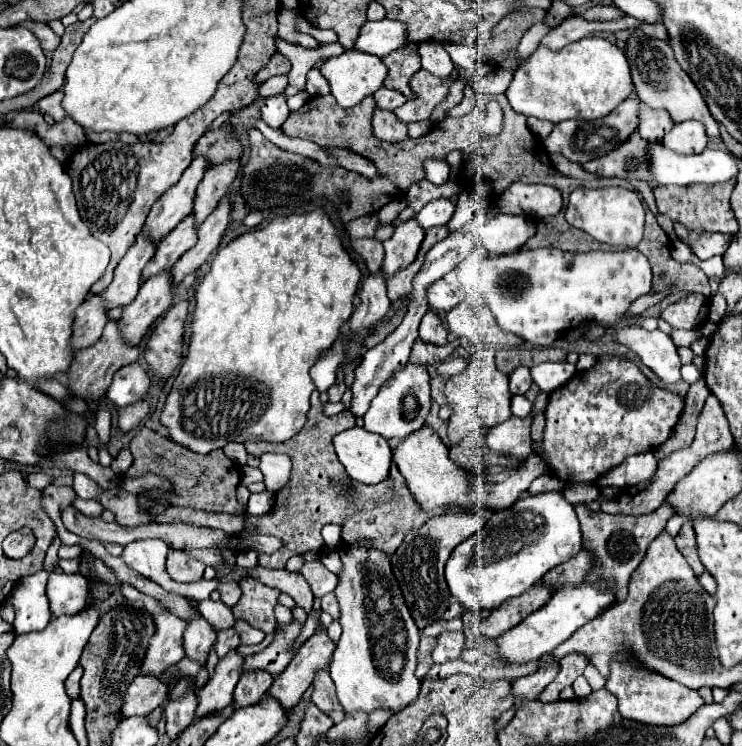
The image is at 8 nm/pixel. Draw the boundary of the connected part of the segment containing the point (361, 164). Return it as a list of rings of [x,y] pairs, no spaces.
[[[340,149],[334,153],[338,157],[338,163],[350,171],[362,173],[366,177],[378,177],[378,169],[372,165],[372,161],[368,161],[362,155],[350,155],[346,149]]]

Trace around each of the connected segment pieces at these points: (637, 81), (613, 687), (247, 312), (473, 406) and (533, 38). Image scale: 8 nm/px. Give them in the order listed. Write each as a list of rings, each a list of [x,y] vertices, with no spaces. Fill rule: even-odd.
[[[638,33],[638,35],[632,35],[628,39],[628,43],[626,43],[626,57],[628,57],[630,69],[632,69],[634,89],[636,89],[638,97],[640,97],[640,101],[644,101],[652,109],[668,111],[674,123],[682,123],[682,121],[688,121],[688,119],[698,119],[706,127],[708,139],[710,141],[718,139],[720,137],[718,121],[710,115],[702,93],[692,83],[688,73],[684,73],[684,69],[676,63],[672,47],[666,41],[644,37],[642,33]],[[638,35],[642,39],[638,39]]]
[[[622,651],[610,661],[610,675],[606,679],[606,689],[618,697],[618,711],[624,719],[638,721],[642,725],[658,725],[658,727],[674,727],[684,723],[690,715],[696,713],[704,705],[704,699],[698,691],[688,689],[652,669],[648,669],[642,661],[638,661],[630,651]]]
[[[316,207],[314,211],[302,213],[302,215],[286,215],[286,217],[274,217],[264,229],[248,231],[234,241],[230,241],[226,247],[222,247],[212,263],[210,273],[202,279],[198,291],[196,291],[196,309],[192,319],[192,339],[188,347],[188,355],[180,367],[180,373],[172,385],[172,391],[166,397],[164,409],[162,409],[162,425],[170,429],[170,439],[196,451],[196,453],[210,453],[214,449],[224,447],[230,441],[244,443],[246,439],[268,439],[268,441],[286,441],[294,437],[306,423],[306,411],[310,409],[310,395],[314,391],[314,381],[310,377],[310,367],[316,363],[322,349],[328,349],[340,335],[340,327],[350,319],[354,311],[354,297],[362,283],[362,271],[350,251],[344,247],[342,237],[326,213],[324,207]]]
[[[492,347],[474,353],[468,359],[466,369],[448,379],[444,393],[446,393],[448,405],[452,407],[452,417],[448,423],[448,437],[450,437],[452,445],[456,445],[464,435],[468,435],[472,431],[480,431],[482,427],[494,427],[512,415],[510,413],[512,393],[508,389],[508,375],[498,371],[498,367],[494,363]]]
[[[536,23],[532,29],[528,29],[528,33],[522,37],[522,41],[518,45],[518,55],[526,59],[536,49],[536,45],[540,45],[540,39],[548,33],[548,29],[550,27],[544,23]]]

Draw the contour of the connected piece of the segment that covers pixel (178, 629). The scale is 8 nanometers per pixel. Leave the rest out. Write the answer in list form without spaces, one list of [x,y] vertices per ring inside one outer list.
[[[168,607],[156,615],[156,637],[148,647],[142,673],[160,673],[184,657],[182,635],[188,627],[186,619],[176,617]]]

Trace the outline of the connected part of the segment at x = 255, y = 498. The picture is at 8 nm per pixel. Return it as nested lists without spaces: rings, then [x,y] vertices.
[[[262,491],[262,493],[252,493],[250,495],[250,501],[248,501],[248,513],[252,515],[262,515],[266,513],[268,509],[272,509],[274,505],[274,495],[268,493],[268,491]]]

